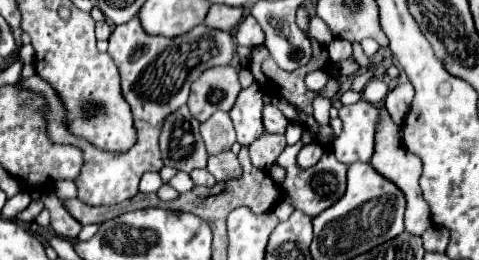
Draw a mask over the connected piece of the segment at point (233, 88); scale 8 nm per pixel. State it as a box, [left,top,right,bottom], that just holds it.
[188,65,242,123]

